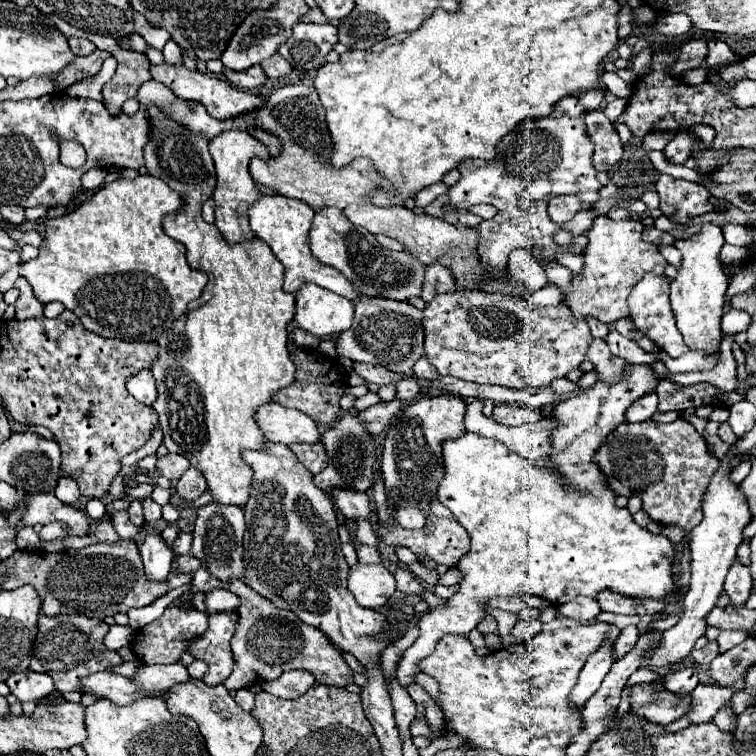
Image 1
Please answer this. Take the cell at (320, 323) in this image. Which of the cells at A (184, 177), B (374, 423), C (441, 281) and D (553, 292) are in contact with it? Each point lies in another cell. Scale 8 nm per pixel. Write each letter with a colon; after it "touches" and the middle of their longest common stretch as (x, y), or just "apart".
A: touches (294, 308)
B: apart
C: apart
D: apart

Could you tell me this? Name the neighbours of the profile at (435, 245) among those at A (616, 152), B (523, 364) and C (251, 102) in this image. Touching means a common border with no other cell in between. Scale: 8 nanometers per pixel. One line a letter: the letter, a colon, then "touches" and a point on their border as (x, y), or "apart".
A: apart
B: touches (469, 289)
C: touches (203, 104)

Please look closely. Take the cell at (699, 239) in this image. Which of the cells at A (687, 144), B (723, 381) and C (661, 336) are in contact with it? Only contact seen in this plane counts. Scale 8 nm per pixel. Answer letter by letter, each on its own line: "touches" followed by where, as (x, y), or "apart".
A: apart
B: touches (720, 343)
C: touches (675, 319)

